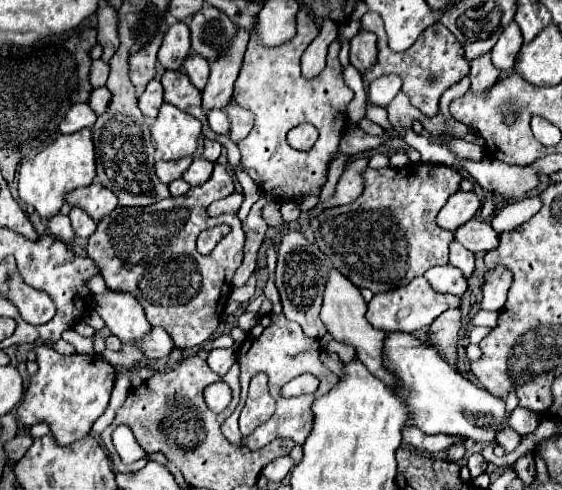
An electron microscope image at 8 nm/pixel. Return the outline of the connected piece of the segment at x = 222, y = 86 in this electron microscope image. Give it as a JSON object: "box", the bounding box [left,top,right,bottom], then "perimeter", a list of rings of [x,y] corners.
{"box":[202,29,248,115],"perimeter":[[[238,29],[236,41],[232,41],[232,49],[228,49],[228,57],[220,57],[216,65],[210,65],[210,79],[206,89],[202,91],[202,111],[208,115],[212,109],[226,109],[232,99],[234,81],[238,77],[242,57],[248,45],[248,33]]]}

